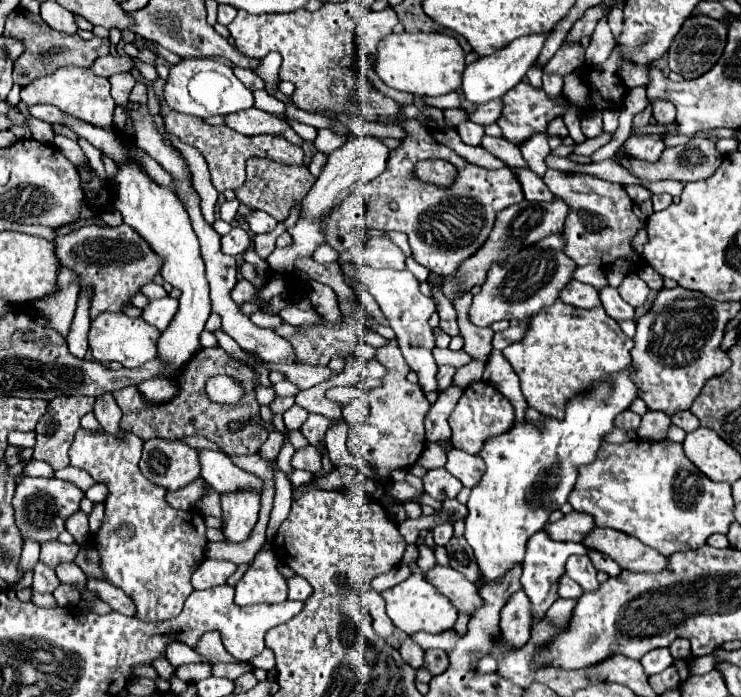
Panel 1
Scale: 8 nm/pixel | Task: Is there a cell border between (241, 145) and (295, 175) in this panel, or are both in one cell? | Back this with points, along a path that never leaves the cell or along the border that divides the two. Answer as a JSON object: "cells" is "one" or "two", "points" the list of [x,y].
{"cells":"two","points":[[235,191],[236,188],[241,188],[242,184],[246,181],[246,160],[250,158],[264,157],[289,165],[303,165]]}

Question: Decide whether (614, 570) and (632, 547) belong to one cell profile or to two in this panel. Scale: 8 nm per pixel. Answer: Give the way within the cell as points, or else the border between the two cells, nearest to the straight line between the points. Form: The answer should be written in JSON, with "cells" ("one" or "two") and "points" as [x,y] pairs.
{"cells":"two","points":[[588,550],[594,549],[598,552],[602,552],[602,554],[606,554],[606,556],[611,556],[612,560],[615,560],[623,569]]}

